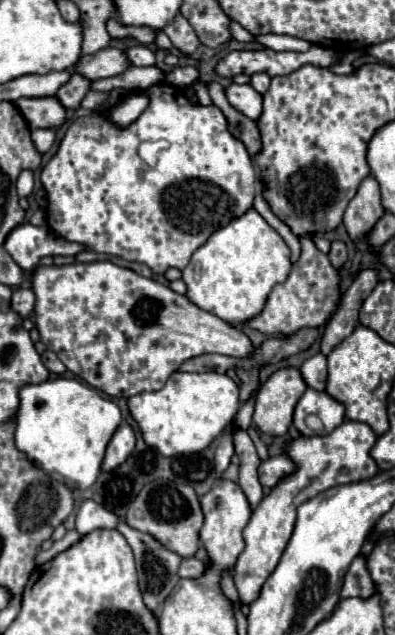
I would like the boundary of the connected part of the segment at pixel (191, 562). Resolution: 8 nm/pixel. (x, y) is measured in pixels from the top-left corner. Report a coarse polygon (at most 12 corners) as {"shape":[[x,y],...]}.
{"shape":[[196,558],[180,562],[180,578],[200,578],[204,564]]}

